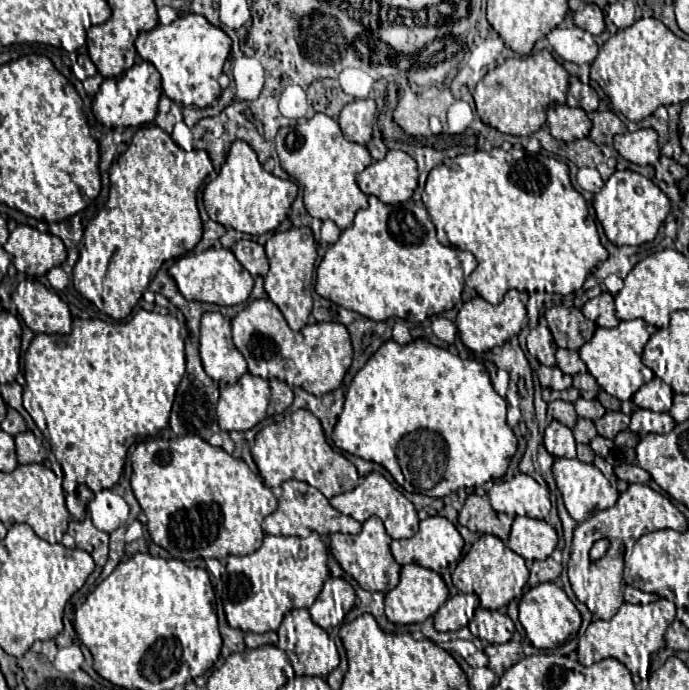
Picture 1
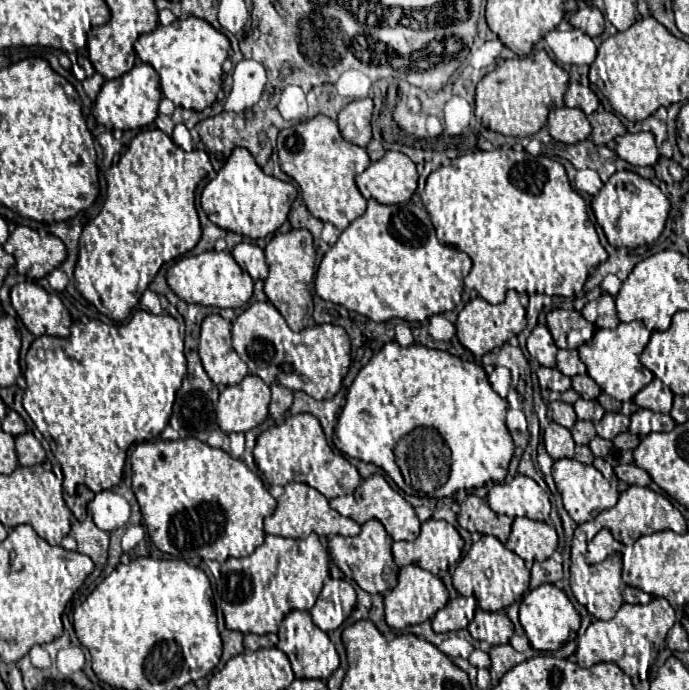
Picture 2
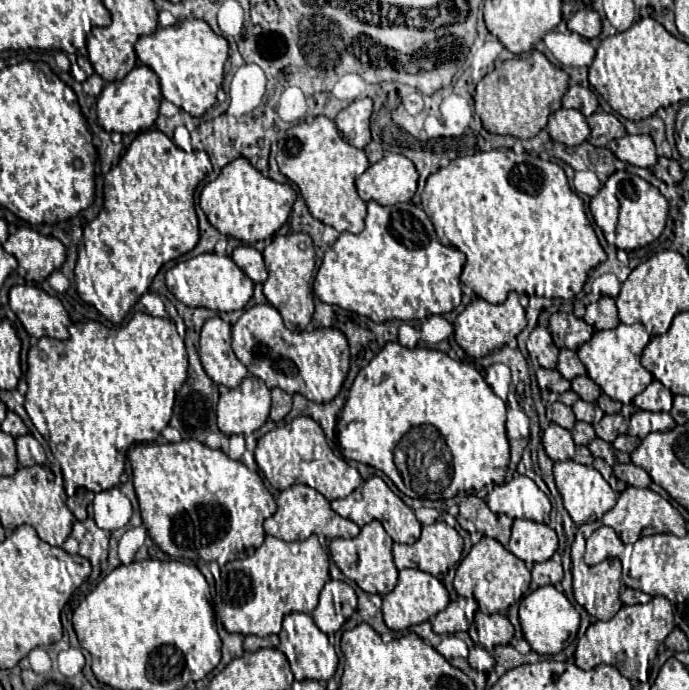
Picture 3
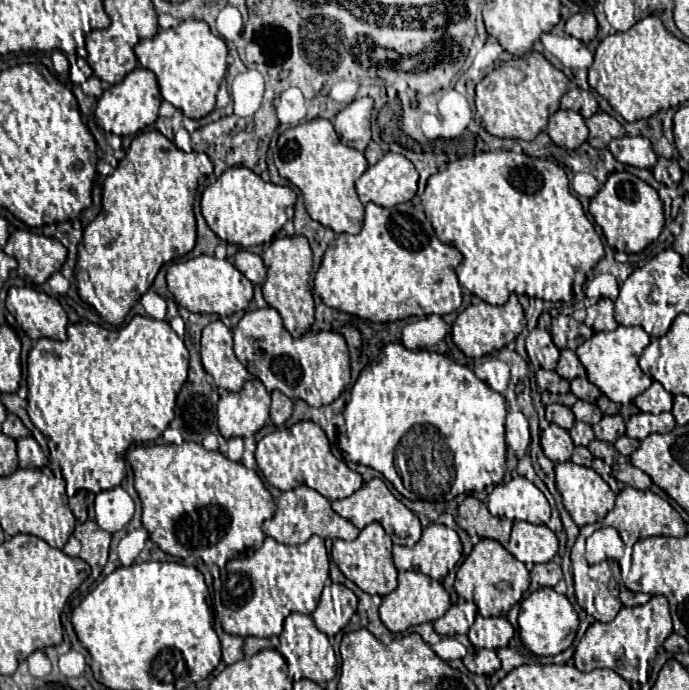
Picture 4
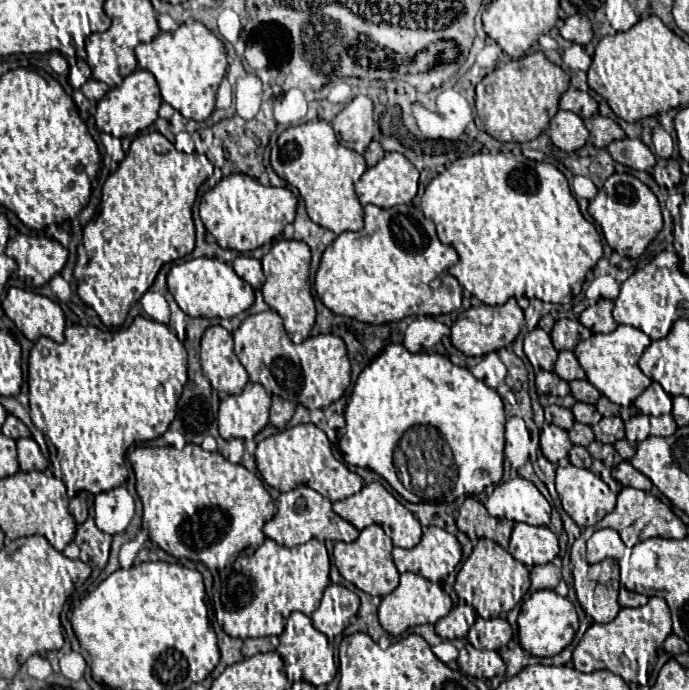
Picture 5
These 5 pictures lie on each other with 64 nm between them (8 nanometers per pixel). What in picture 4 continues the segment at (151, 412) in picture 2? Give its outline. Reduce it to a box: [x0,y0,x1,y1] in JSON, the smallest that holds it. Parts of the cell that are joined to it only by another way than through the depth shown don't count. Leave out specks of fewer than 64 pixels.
[26,316,188,498]

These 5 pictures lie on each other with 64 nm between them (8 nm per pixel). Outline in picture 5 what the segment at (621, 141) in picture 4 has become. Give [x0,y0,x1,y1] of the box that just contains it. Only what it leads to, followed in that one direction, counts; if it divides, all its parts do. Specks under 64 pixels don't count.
[608,138,656,170]

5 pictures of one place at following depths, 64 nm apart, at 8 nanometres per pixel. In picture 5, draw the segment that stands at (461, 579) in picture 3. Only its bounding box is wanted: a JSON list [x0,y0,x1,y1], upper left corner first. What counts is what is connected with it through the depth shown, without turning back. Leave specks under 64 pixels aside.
[456,540,530,618]

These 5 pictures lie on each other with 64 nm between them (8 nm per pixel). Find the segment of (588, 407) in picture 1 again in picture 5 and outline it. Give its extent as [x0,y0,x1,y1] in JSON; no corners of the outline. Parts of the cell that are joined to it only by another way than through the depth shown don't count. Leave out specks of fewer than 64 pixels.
[572,402,600,426]

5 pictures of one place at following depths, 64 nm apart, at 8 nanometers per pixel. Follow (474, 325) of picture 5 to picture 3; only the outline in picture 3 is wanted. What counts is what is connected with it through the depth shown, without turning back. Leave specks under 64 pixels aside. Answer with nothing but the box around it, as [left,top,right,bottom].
[453,292,526,358]

